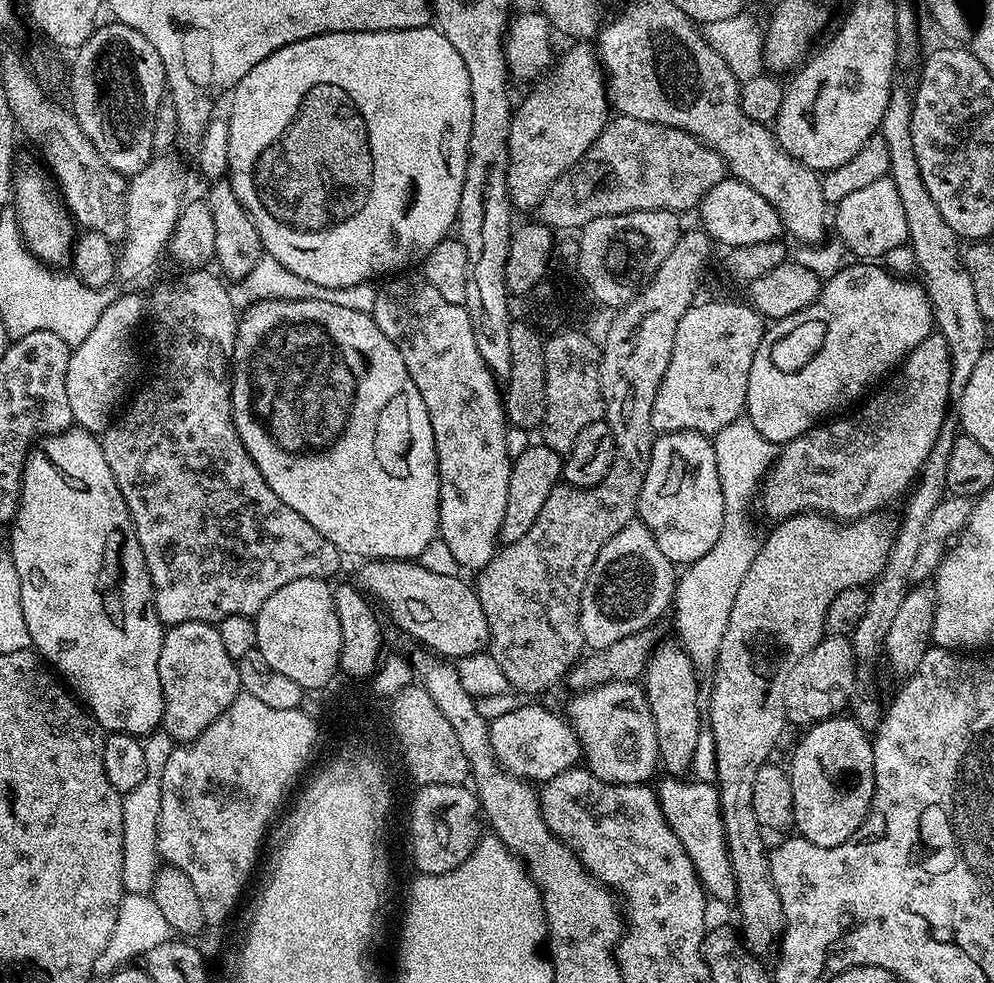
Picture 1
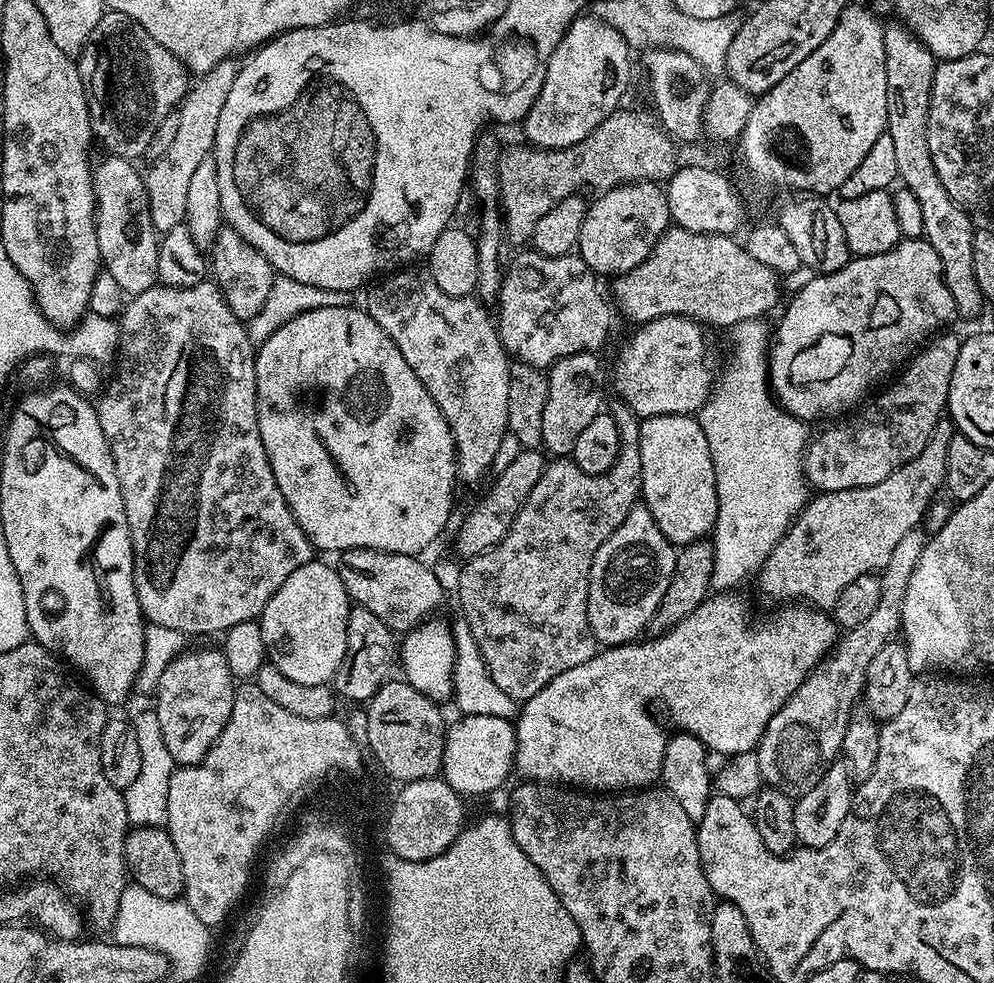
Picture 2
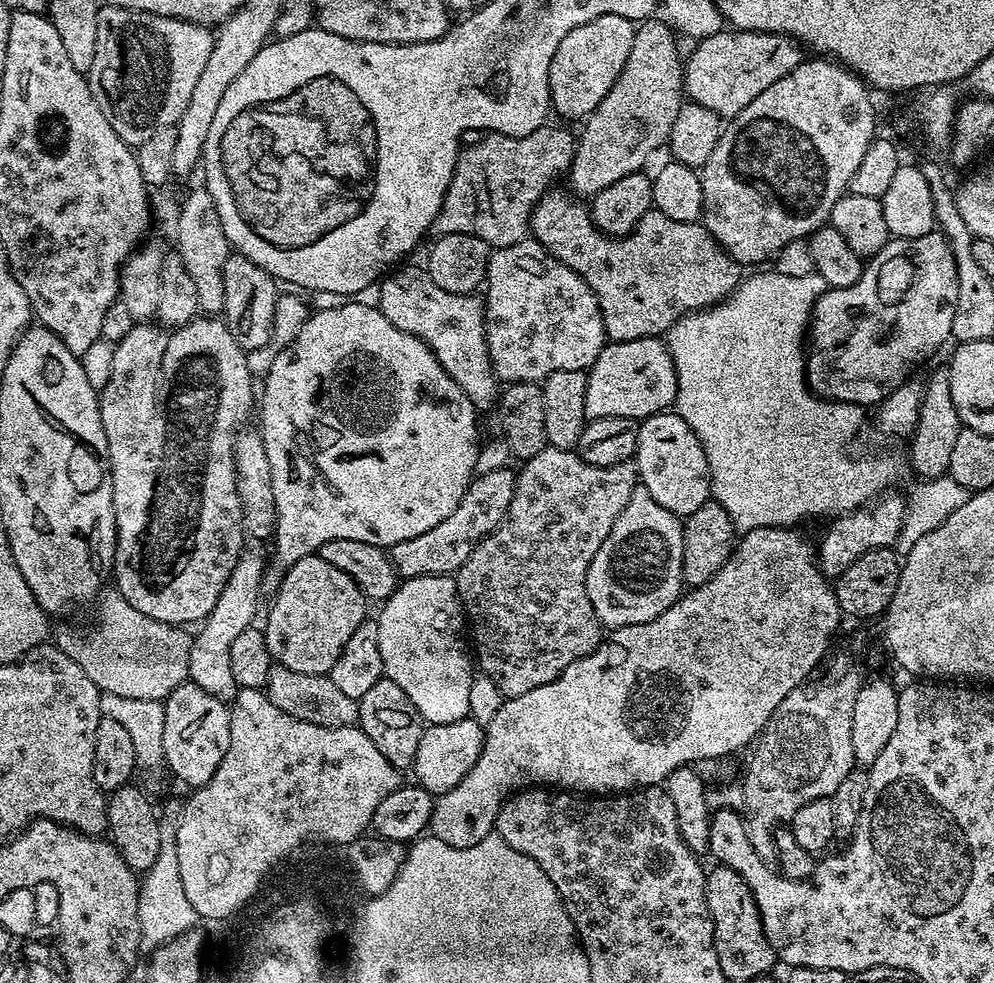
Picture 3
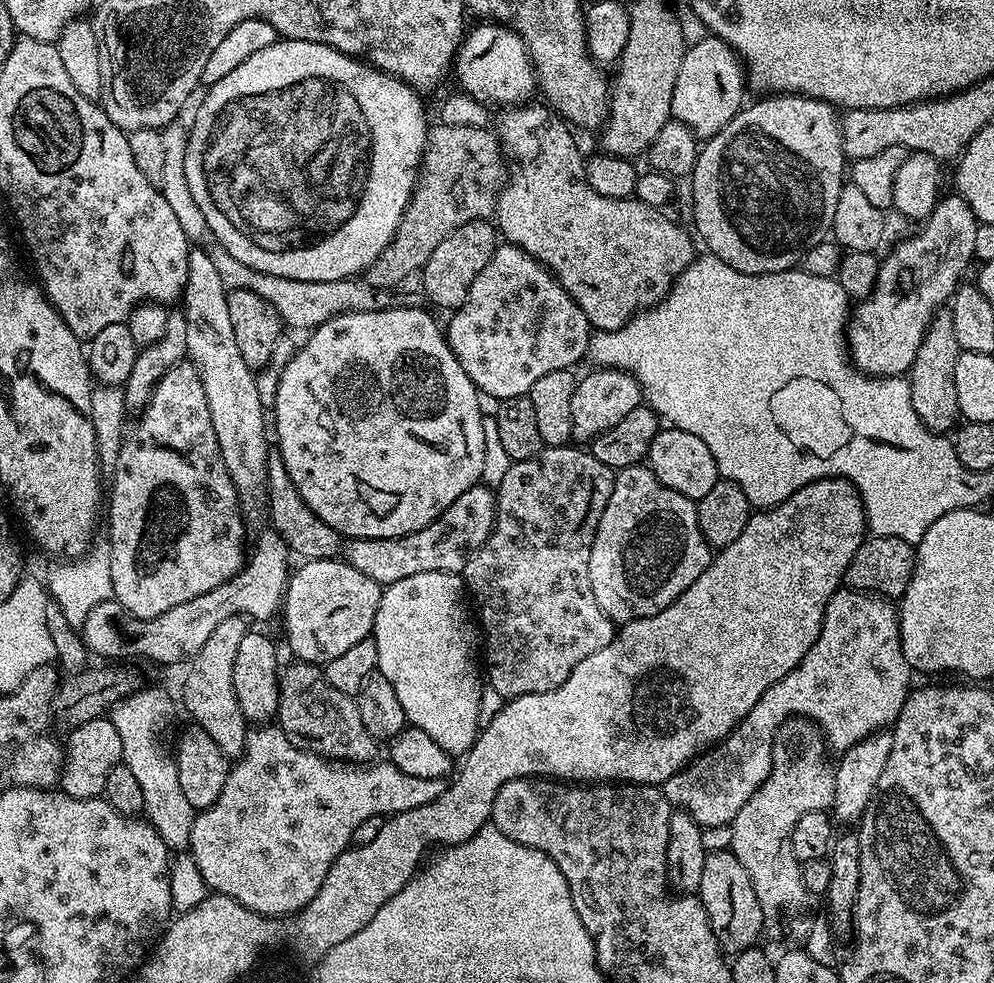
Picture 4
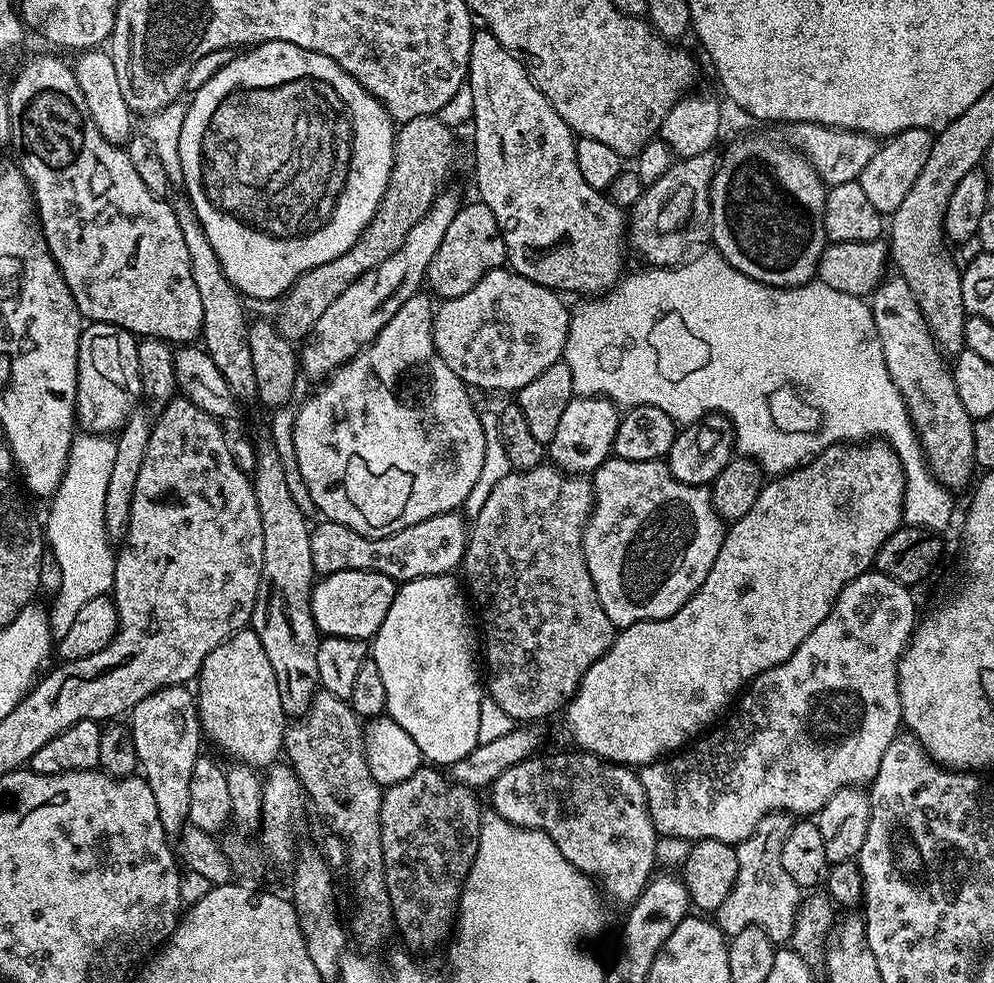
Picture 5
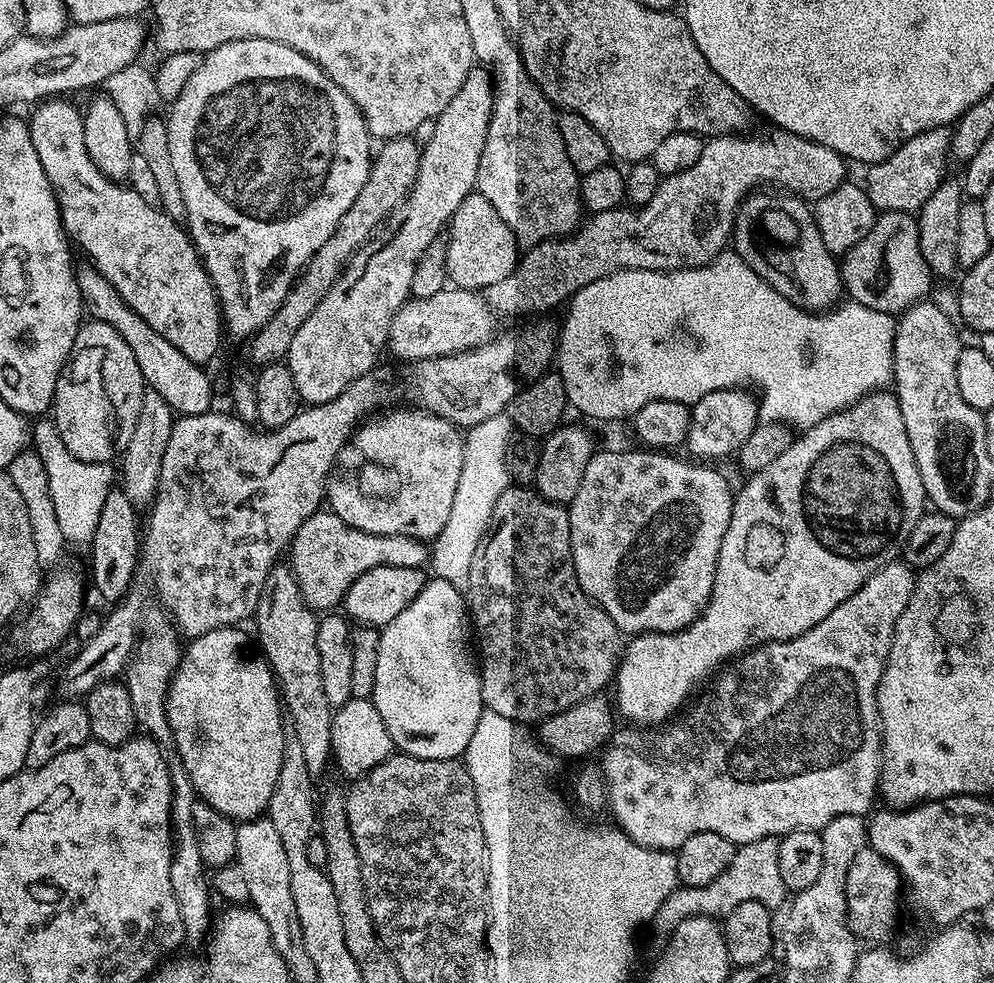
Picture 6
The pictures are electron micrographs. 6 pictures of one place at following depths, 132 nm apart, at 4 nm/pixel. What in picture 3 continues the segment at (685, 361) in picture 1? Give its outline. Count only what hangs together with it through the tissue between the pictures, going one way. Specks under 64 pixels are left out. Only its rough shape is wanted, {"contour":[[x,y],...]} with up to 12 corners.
{"contour":[[655,336],[605,343],[587,369],[588,420],[639,422],[675,405]]}

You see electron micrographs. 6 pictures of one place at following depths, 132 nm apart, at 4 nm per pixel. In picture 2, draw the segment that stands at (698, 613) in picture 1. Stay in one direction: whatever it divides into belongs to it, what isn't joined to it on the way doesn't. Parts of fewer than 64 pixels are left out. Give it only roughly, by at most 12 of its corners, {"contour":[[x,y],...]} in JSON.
{"contour":[[770,328],[731,329],[698,419],[712,586],[759,573],[810,499],[809,425],[776,403]]}

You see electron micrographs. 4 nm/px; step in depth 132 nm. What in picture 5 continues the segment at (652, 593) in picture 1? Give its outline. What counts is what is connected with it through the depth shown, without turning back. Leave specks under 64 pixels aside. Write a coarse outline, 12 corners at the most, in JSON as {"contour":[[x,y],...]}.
{"contour":[[664,460],[591,473],[584,557],[621,629],[678,614],[726,524]]}

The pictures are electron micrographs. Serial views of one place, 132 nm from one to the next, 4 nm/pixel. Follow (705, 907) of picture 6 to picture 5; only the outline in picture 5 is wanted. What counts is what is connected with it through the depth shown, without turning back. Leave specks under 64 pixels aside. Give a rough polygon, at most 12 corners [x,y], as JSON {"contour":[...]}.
{"contour":[[771,812],[735,845],[738,878],[714,923],[791,941],[802,890],[782,867],[793,817]]}

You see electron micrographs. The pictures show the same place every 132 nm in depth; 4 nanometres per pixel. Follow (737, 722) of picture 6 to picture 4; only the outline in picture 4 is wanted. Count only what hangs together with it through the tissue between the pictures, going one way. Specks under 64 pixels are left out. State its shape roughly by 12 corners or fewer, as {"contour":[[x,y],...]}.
{"contour":[[841,587],[806,658],[662,785],[731,825],[793,716],[842,754],[913,687],[897,605]]}

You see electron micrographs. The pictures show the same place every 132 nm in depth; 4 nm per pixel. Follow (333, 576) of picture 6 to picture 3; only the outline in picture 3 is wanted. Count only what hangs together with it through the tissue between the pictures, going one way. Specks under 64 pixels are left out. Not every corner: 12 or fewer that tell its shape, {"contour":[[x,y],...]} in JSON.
{"contour":[[511,467],[482,473],[438,526],[392,545],[397,577],[452,576],[504,520]]}

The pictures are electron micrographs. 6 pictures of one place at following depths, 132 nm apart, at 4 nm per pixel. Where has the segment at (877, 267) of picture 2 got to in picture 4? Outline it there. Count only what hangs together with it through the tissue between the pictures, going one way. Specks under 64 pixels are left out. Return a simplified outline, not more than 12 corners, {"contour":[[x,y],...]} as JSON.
{"contour":[[940,198],[855,305],[861,372],[904,376],[973,263],[978,221]]}

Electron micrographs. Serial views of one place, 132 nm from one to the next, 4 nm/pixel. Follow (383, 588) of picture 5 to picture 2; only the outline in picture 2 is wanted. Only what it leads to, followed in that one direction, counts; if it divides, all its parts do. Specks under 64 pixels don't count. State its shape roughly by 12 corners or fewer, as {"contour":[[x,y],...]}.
{"contour":[[313,558],[258,617],[267,659],[290,682],[331,685],[350,601]]}

